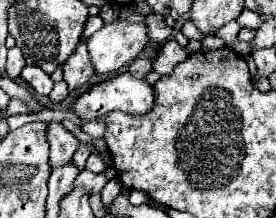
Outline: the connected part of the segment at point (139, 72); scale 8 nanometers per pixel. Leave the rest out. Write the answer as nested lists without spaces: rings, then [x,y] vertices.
[[[137,58],[129,64],[129,74],[133,74],[135,78],[145,78],[151,70],[153,70],[153,64],[151,60],[145,60],[145,58]]]

